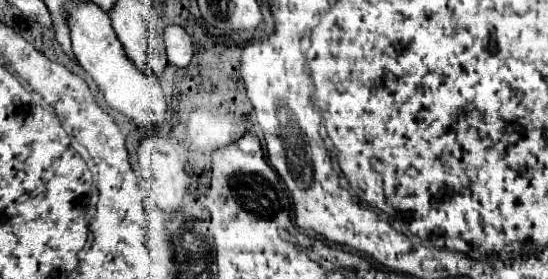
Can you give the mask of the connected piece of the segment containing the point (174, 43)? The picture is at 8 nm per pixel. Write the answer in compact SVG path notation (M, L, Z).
M168 25L164 29L162 39L166 45L168 61L178 67L188 67L188 63L192 61L192 55L194 55L192 39L188 37L188 33L180 25Z

